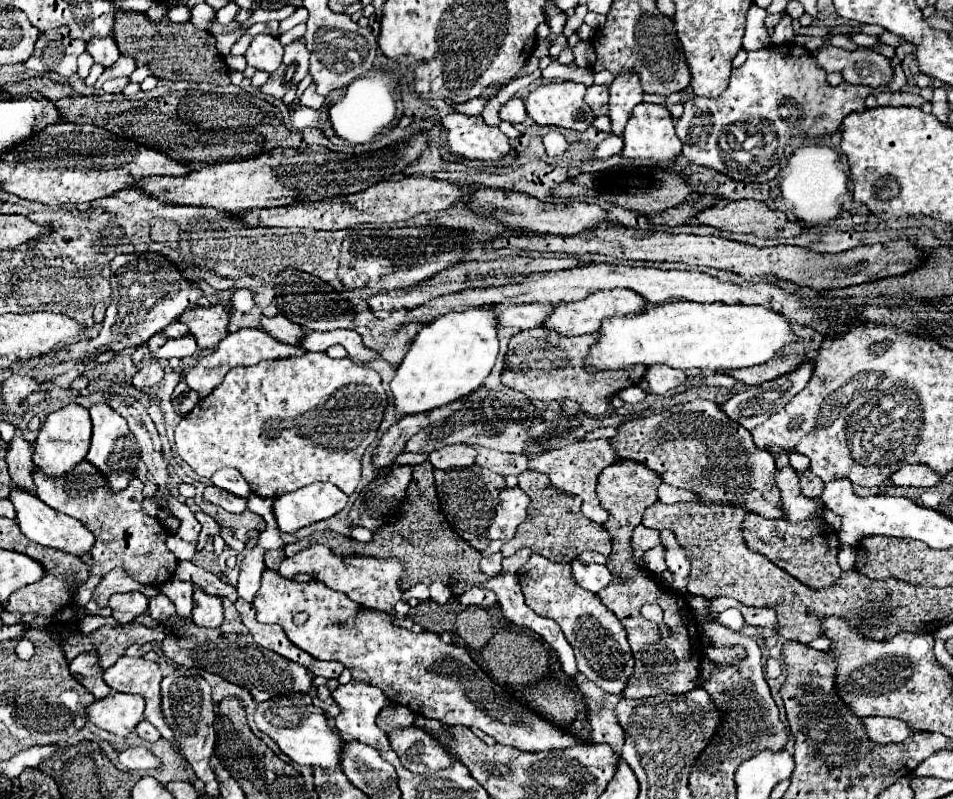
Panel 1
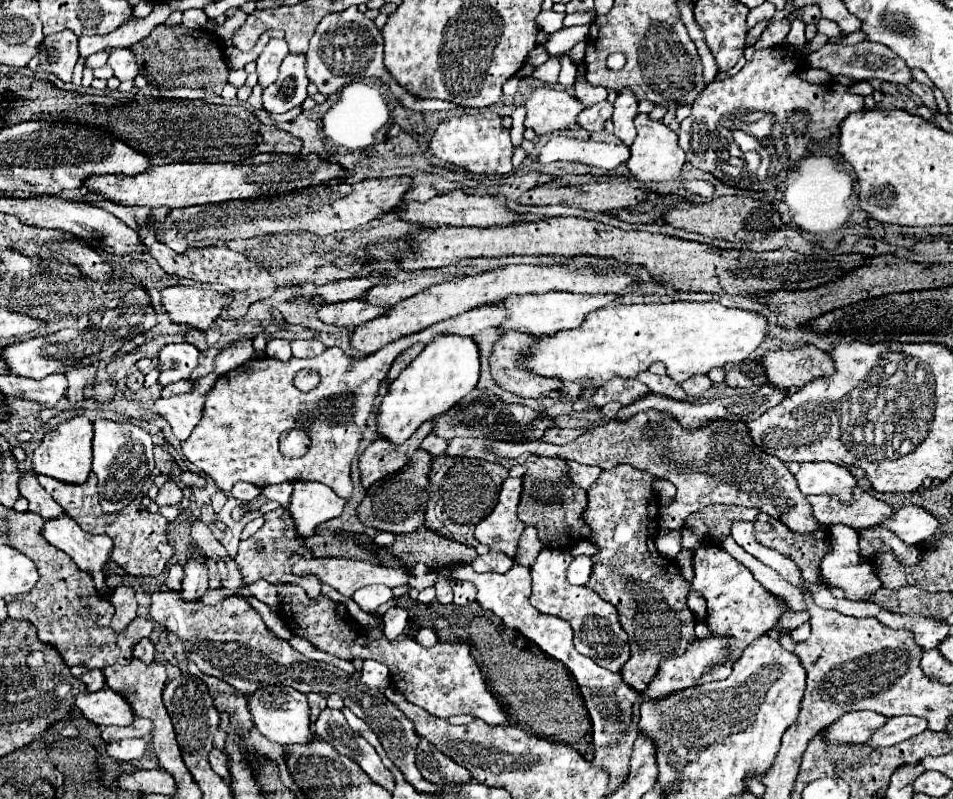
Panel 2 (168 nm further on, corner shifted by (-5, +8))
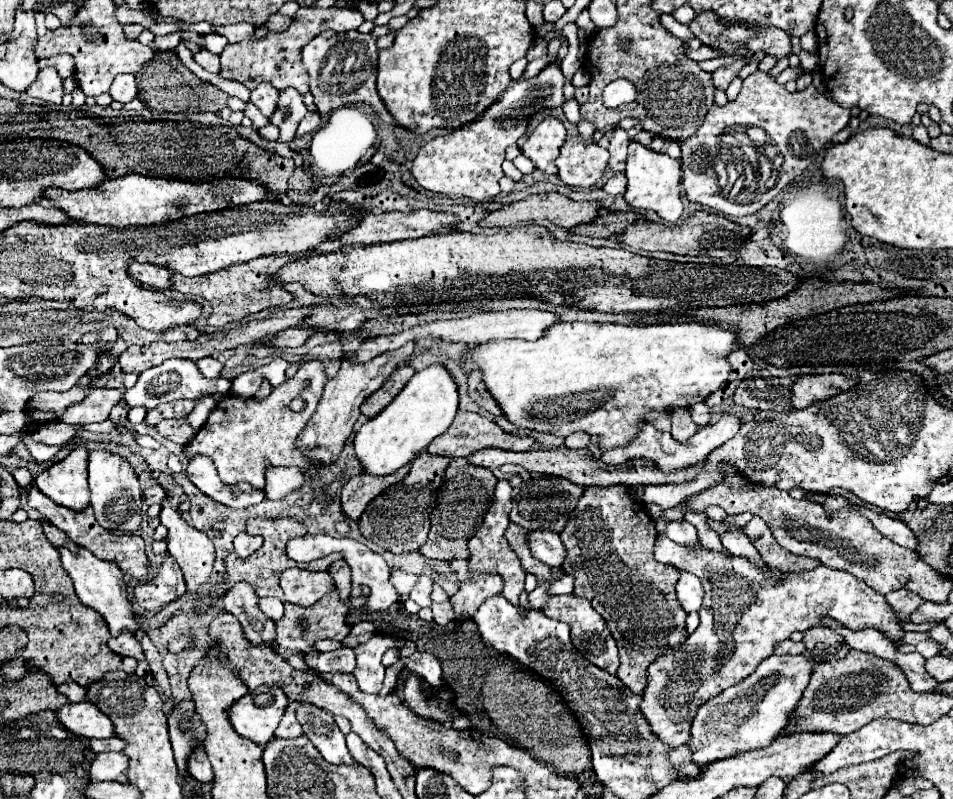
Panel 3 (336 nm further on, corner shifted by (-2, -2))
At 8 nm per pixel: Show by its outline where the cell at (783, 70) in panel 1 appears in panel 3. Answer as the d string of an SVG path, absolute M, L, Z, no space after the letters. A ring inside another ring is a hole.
M756 70L742 82L742 90L736 100L726 106L712 106L702 122L702 126L686 140L682 146L682 172L684 172L684 190L692 202L704 204L716 212L728 216L748 216L766 206L786 184L790 184L796 176L800 176L810 164L816 162L820 150L830 144L830 140L848 126L850 110L838 106L836 102L822 96L814 86L808 86L802 92L790 94L784 86L776 82L776 78L768 72ZM737 125L764 128L772 144L778 146L778 158L760 160L760 180L738 180L732 188L720 188L720 176L716 176L716 164L720 164L722 152L717 152L720 134L729 133ZM780 156L784 160L780 160ZM782 164L782 168L780 168ZM780 172L780 180L778 180ZM778 180L778 184L776 184ZM776 186L776 188L774 188ZM770 188L770 190L768 190Z

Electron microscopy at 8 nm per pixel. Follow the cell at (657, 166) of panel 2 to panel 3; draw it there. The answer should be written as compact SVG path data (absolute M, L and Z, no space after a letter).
M636 140L628 146L628 164L626 164L626 194L624 198L638 210L654 210L660 218L678 224L684 204L680 196L680 180L682 180L682 164L676 158L670 158L668 154L656 152Z

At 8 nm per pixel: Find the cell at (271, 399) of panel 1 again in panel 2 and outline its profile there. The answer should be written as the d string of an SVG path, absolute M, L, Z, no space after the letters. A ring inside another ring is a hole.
M479 306L479 308L473 308L469 312L463 312L461 316L447 318L447 320L435 324L435 326L429 326L427 330L421 330L413 336L399 338L399 340L387 344L383 350L379 350L371 356L359 358L359 360L349 358L339 348L327 348L323 354L319 354L315 358L307 358L307 360L291 358L287 364L283 364L279 360L273 360L273 358L249 360L247 364L223 374L217 380L217 384L213 386L213 390L207 396L207 402L205 402L205 408L203 408L203 418L199 420L199 424L191 432L191 436L181 442L181 450L193 466L197 466L201 472L211 476L215 480L215 484L225 492L231 490L233 482L249 482L249 484L255 484L255 486L263 488L263 486L281 484L281 482L313 480L313 482L327 484L331 490L335 490L337 496L347 500L353 492L351 476L349 476L351 460L353 460L353 456L357 452L357 446L363 438L363 430L365 430L367 418L373 410L373 400L377 396L377 388L383 382L383 378L387 376L395 358L417 342L421 342L421 344L431 342L435 338L435 334L473 336L473 334L477 334L477 332L489 328L489 326L499 326L505 320L505 316L507 314L505 314L503 306ZM301 368L315 368L319 372L321 382L315 390L301 392L293 386L293 378ZM291 428L305 428L311 436L311 446L309 446L307 454L301 456L301 458L285 458L279 452L279 436L283 432L291 430Z

